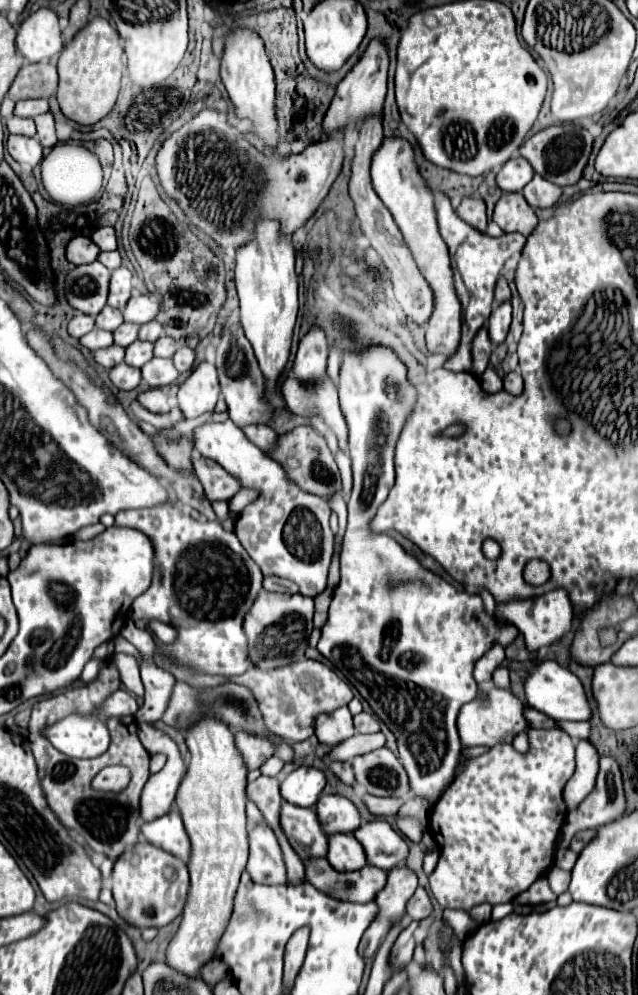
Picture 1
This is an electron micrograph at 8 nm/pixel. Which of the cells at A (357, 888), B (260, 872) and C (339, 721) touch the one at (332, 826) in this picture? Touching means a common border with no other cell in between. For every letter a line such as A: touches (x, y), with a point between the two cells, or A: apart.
A: apart
B: apart
C: apart

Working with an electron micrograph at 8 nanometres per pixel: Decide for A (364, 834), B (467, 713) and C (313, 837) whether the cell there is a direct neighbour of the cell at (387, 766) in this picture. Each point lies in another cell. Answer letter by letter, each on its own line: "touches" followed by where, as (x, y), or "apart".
A: apart
B: apart
C: apart

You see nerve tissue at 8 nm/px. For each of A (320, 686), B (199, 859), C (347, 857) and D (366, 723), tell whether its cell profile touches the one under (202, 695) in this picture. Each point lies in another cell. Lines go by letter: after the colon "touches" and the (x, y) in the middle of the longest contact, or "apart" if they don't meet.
A: touches (260, 711)
B: touches (213, 718)
C: apart
D: apart

